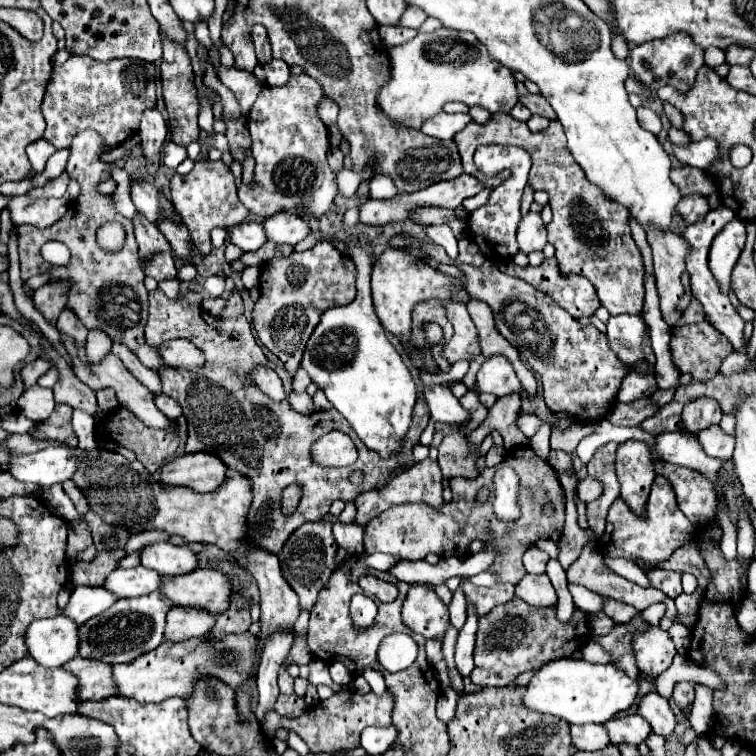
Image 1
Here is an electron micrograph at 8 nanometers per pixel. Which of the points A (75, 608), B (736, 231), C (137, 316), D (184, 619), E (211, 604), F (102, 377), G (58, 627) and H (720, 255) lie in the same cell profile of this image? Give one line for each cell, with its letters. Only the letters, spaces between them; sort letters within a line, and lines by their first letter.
A
B H
C
D
E
F
G

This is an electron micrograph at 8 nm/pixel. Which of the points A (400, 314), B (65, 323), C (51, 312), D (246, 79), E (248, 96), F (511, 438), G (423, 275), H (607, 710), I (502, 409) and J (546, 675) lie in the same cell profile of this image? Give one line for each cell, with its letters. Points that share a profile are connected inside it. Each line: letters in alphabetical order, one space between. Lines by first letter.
A G
B
C
D E
F I
H J

